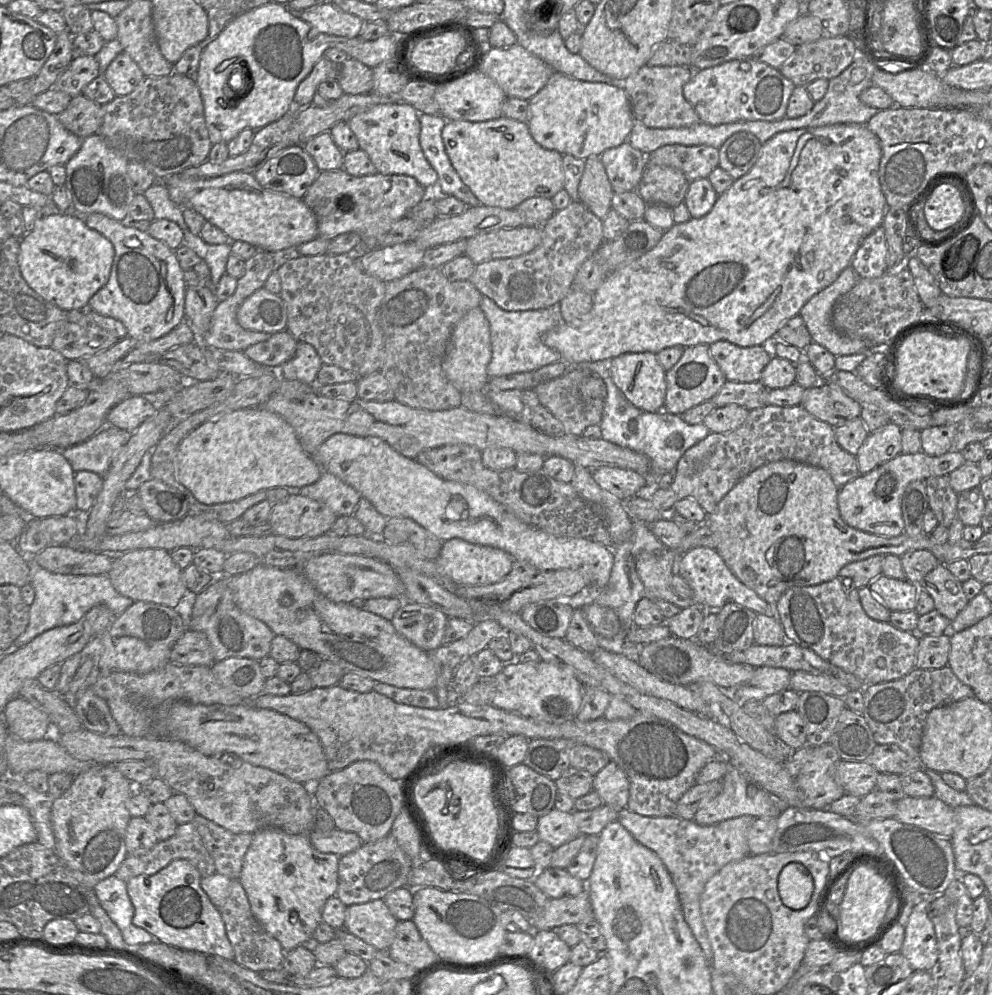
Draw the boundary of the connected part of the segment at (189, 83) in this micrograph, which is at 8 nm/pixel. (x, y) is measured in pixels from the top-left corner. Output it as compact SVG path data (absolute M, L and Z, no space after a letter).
M171 73L166 76L144 76L136 89L125 96L116 96L103 107L102 123L97 133L114 151L129 162L137 162L154 174L157 180L180 174L189 167L208 159L211 149L208 129L204 118L203 101L194 76Z

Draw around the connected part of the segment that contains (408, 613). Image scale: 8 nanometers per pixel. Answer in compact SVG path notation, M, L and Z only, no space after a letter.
M405 601L391 622L408 641L431 653L443 645L448 618L446 614L430 606Z

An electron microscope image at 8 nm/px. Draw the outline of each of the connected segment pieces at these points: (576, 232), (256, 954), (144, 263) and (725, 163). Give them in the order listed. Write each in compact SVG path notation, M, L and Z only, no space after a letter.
M571 201L563 210L554 215L541 226L542 241L530 253L515 257L491 260L476 265L474 273L468 279L483 295L493 300L506 311L540 310L557 306L574 288L574 279L580 266L605 242L603 237L603 220L595 216L580 201Z
M231 880L230 892L220 910L227 937L234 949L234 960L255 972L282 970L285 952L278 940L269 935L254 917L246 892L239 880Z
M101 213L82 216L85 224L106 237L114 247L114 258L107 283L89 300L87 309L119 320L127 329L127 336L140 341L156 340L174 329L185 319L185 289L183 271L175 251L147 232L129 226Z
M737 132L731 135L719 150L719 167L733 180L745 175L757 162L762 143L750 132Z

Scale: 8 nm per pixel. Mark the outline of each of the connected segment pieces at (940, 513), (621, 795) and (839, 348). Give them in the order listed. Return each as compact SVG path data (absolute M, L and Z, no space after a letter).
M948 475L930 477L925 480L929 508L940 525L947 528L957 518L958 495L950 485Z
M610 761L593 780L593 790L601 797L604 804L616 809L627 807L629 799L629 781L624 771Z
M851 266L846 267L833 283L810 298L799 312L799 315L803 318L811 335L812 342L825 347L835 357L860 354L870 348L862 340L851 339L839 333L832 324L832 309L835 302L842 295L849 292L856 285L859 279L860 276Z

